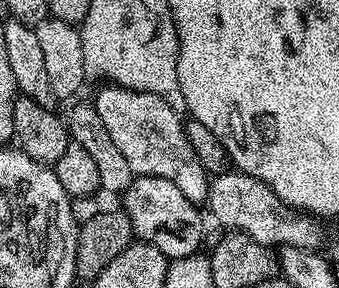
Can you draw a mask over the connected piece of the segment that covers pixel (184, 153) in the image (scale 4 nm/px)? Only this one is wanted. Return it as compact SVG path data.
M104 83L104 86L96 93L94 104L98 115L102 115L102 123L106 123L106 131L110 131L110 139L122 151L126 163L130 163L133 174L142 177L165 177L186 195L186 199L197 203L204 203L208 200L208 182L210 180L209 170L205 169L203 163L194 153L194 147L190 145L188 131L185 122L180 122L181 114L166 99L162 99L153 93L146 91L134 91L121 85Z

